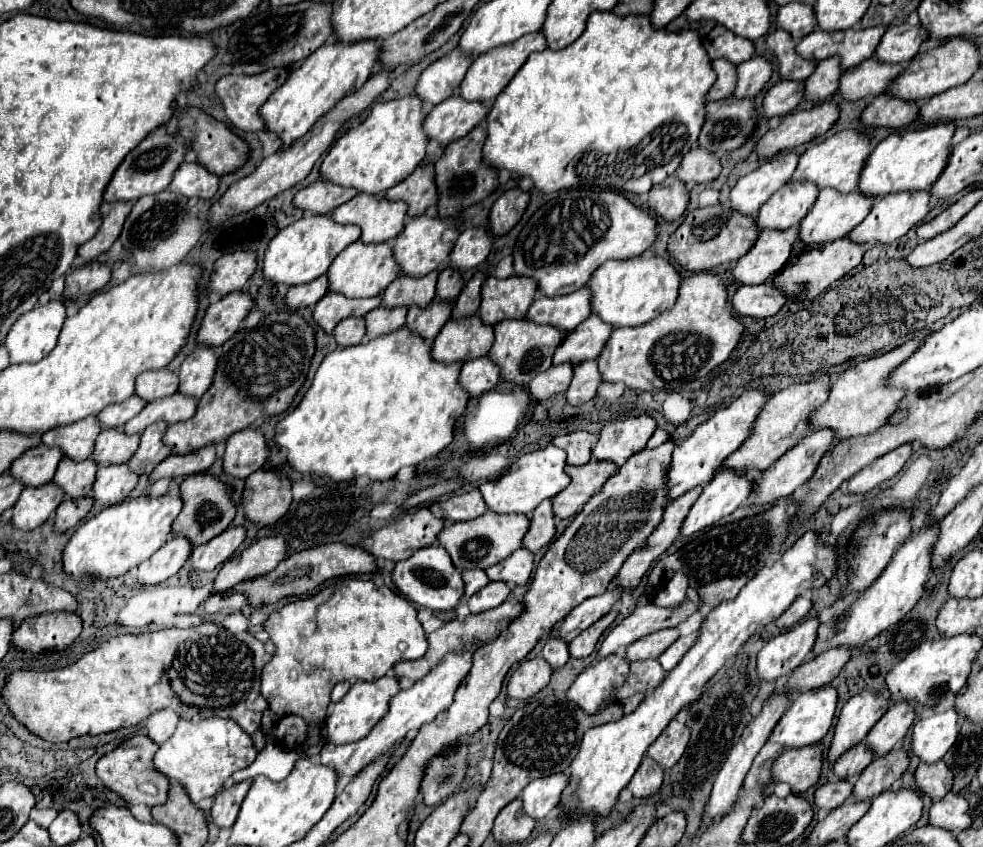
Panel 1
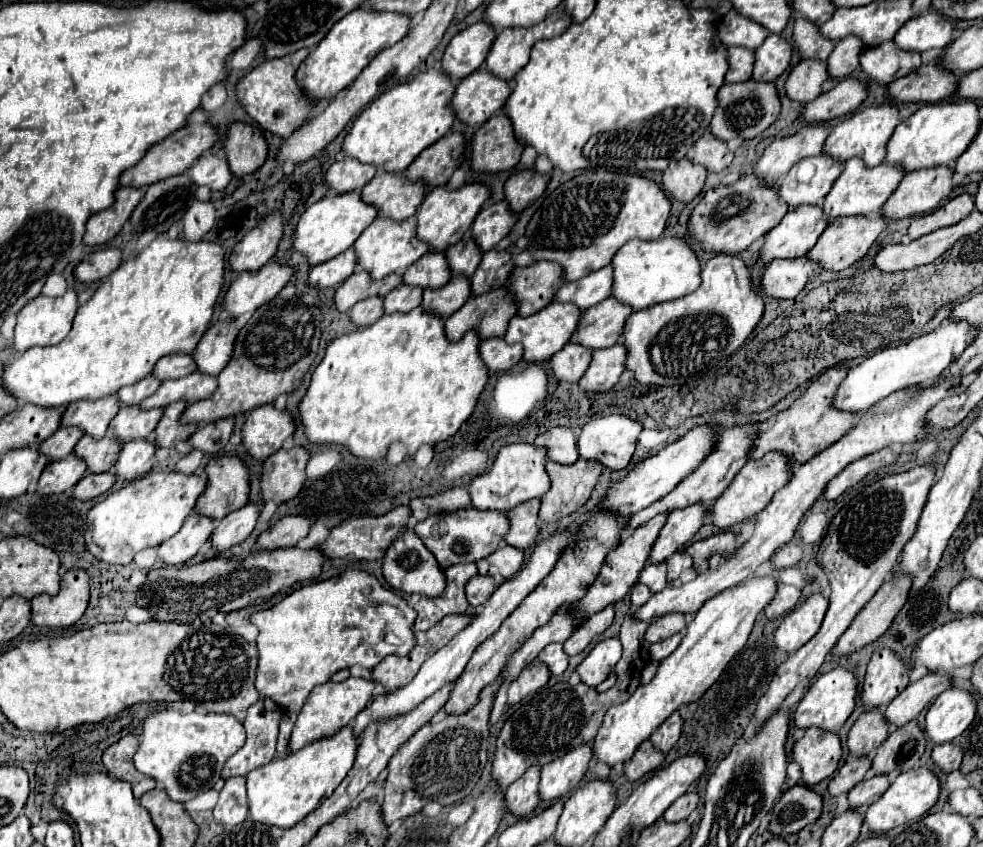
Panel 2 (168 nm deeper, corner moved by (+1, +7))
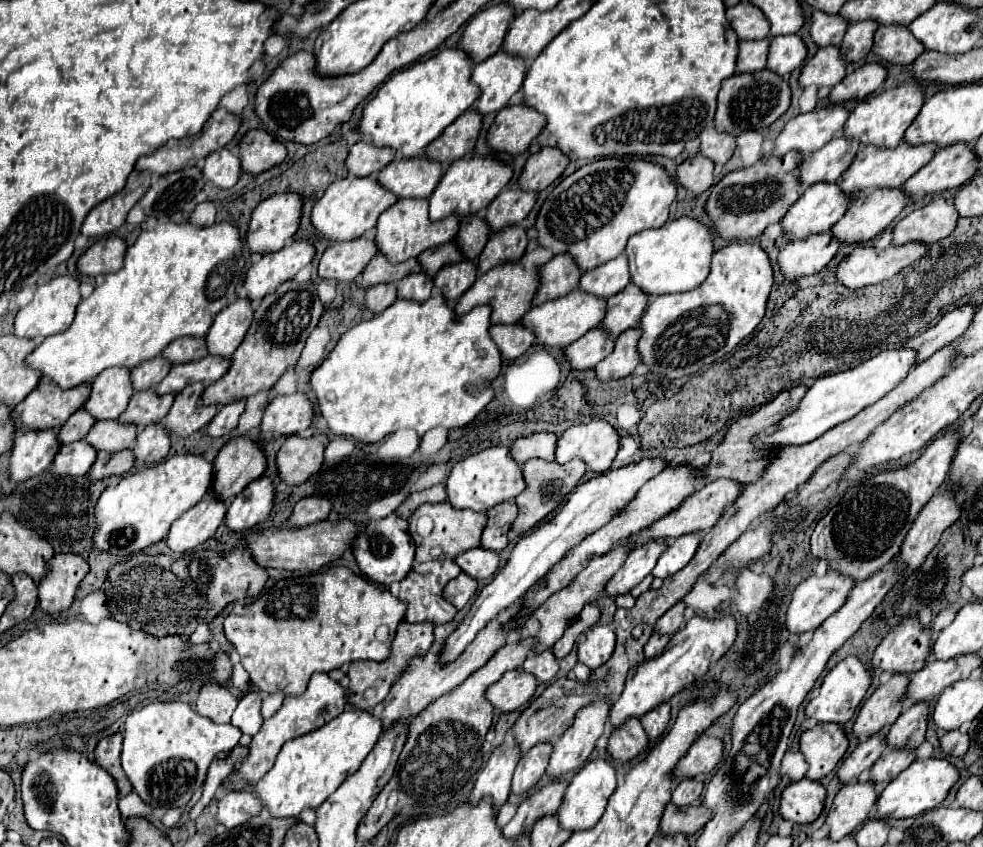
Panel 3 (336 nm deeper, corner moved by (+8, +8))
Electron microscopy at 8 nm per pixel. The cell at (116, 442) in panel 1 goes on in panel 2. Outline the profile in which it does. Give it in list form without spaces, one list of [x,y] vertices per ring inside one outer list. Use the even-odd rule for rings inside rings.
[[[138,404],[136,406],[122,406],[116,418],[112,420],[114,434],[122,440],[134,440],[134,438],[148,438],[154,428],[158,426],[158,420],[162,418],[164,408],[150,408],[142,410]]]

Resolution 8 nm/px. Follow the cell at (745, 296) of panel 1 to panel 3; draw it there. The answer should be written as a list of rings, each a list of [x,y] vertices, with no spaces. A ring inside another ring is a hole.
[[[831,231],[811,235],[803,241],[791,241],[779,251],[777,263],[785,279],[797,281],[819,273],[837,253],[839,241],[831,237]]]

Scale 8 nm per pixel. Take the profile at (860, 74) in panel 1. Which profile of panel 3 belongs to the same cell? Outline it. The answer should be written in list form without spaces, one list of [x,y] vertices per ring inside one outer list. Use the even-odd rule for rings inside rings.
[[[879,27],[873,37],[873,53],[891,65],[911,65],[923,49],[907,27]]]

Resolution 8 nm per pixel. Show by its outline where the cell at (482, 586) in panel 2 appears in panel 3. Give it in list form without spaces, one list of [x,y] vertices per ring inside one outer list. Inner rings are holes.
[[[461,573],[459,577],[451,579],[443,591],[445,599],[449,599],[457,609],[463,609],[467,601],[475,595],[477,591],[477,581],[471,579],[467,573]]]

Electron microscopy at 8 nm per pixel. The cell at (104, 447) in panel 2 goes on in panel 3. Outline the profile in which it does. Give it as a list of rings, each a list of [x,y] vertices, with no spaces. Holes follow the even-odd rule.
[[[103,421],[103,423],[95,423],[91,427],[91,431],[87,433],[85,441],[99,453],[119,453],[123,449],[131,449],[131,443],[135,441],[135,425],[121,425],[119,421]]]

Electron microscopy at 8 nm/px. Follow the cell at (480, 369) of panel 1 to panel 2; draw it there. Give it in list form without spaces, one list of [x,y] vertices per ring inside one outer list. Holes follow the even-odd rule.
[[[488,338],[480,344],[480,354],[490,372],[512,370],[522,360],[522,344],[506,344],[504,338]]]

